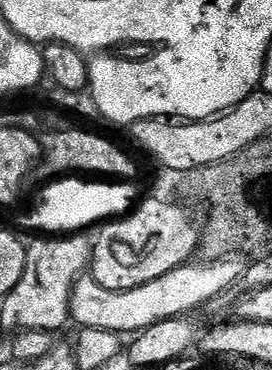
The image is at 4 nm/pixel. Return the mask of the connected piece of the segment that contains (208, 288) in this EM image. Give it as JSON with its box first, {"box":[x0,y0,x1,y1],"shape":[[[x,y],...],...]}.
{"box":[70,259,245,335],"shape":[[[239,259],[204,260],[203,265],[195,264],[188,263],[177,267],[161,275],[161,279],[153,279],[129,291],[109,291],[101,287],[101,283],[94,281],[90,275],[84,275],[75,282],[71,292],[70,320],[76,321],[76,326],[85,329],[109,331],[120,335],[138,335],[157,323],[191,315],[194,309],[205,307],[209,299],[213,299],[213,295],[230,290],[230,285],[234,286],[238,282],[245,268],[244,262]]]}

